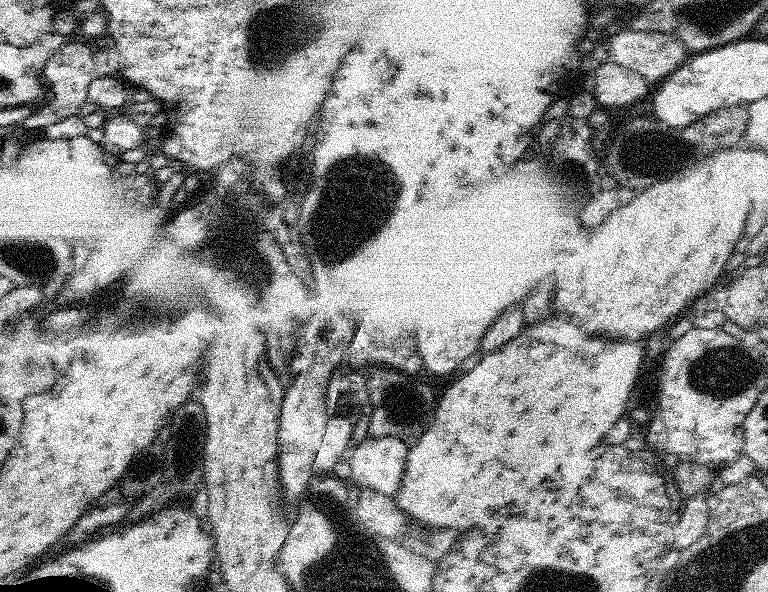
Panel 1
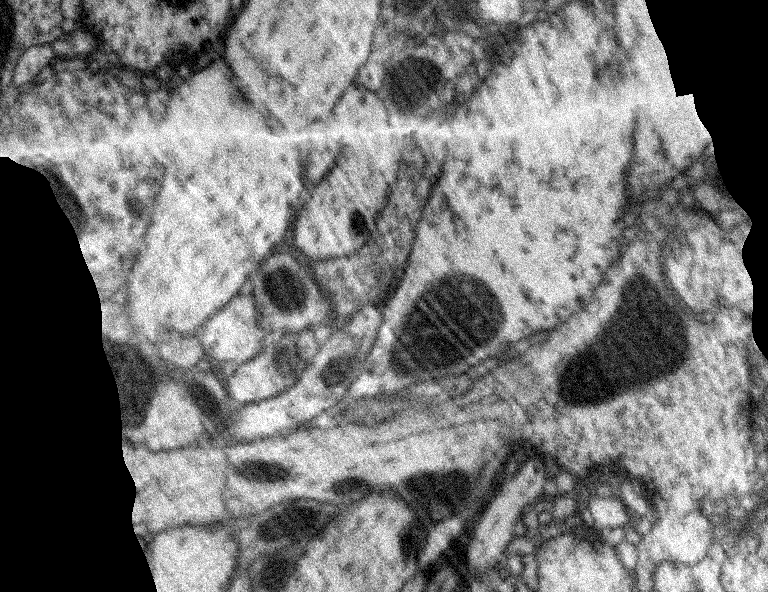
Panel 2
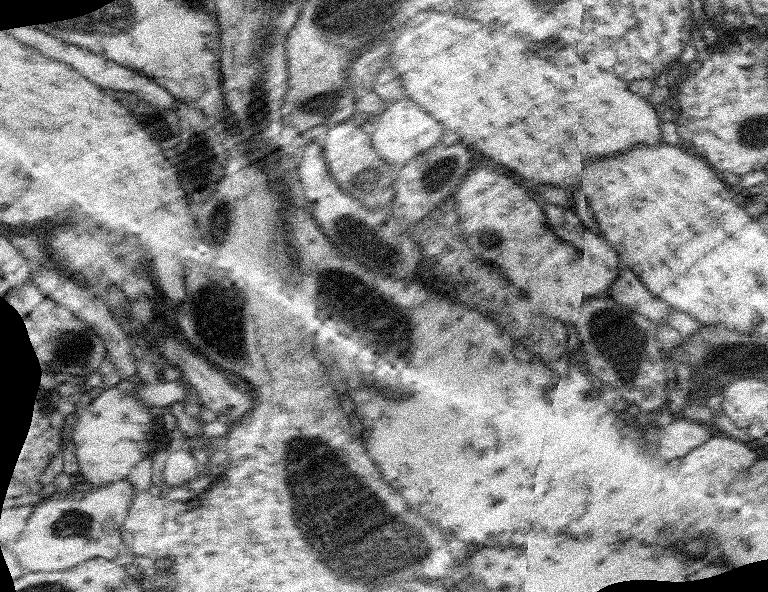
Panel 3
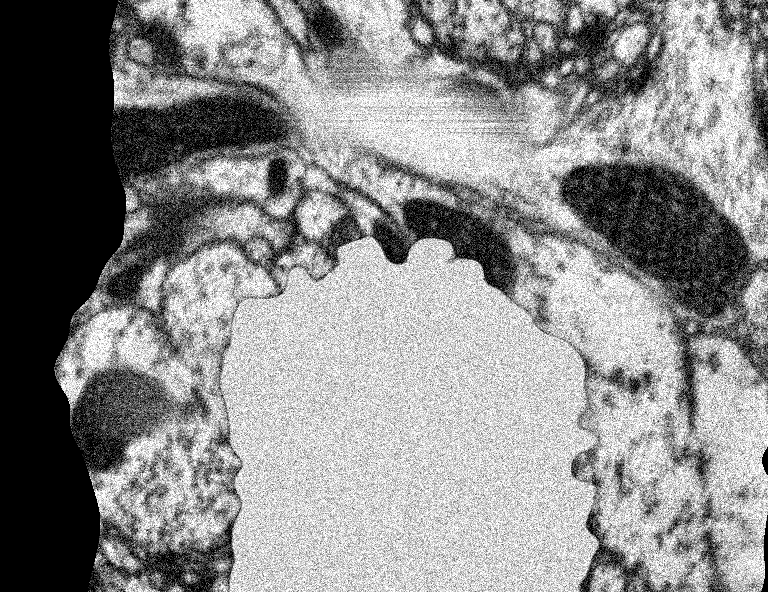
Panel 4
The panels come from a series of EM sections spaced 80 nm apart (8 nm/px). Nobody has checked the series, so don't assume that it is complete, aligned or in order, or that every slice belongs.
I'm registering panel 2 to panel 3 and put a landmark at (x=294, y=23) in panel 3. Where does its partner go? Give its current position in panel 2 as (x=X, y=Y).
(x=143, y=442)

